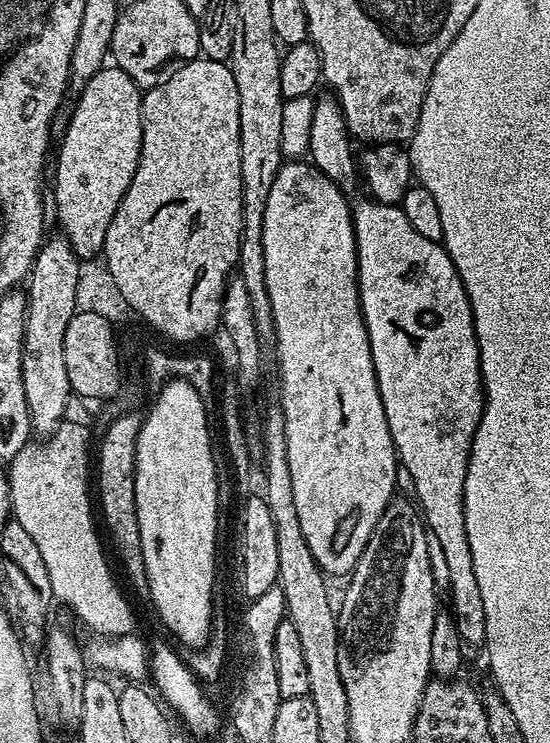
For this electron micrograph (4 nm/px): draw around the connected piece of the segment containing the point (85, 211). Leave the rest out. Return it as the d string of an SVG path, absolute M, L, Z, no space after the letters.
M105 66L98 70L98 74L94 74L94 78L90 78L90 82L86 82L84 88L79 89L77 96L80 97L76 100L76 109L73 110L72 117L68 120L68 129L65 130L64 137L60 140L60 153L56 156L56 216L60 219L61 229L59 228L59 231L64 239L70 242L74 254L79 256L81 261L85 261L99 257L103 253L106 230L110 230L110 222L114 218L114 214L134 178L134 170L140 161L140 147L142 146L142 110L140 109L140 102L142 90L132 81L130 74L126 74L121 68Z

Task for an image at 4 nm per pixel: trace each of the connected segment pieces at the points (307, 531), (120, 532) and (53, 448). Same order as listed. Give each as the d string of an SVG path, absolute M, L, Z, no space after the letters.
M300 158L293 159L291 162L281 164L278 170L278 178L274 178L274 187L270 189L270 198L266 202L266 218L262 218L262 258L266 262L266 294L270 294L270 310L274 310L274 330L276 331L274 353L276 352L276 360L280 363L280 392L278 392L278 399L282 402L282 414L286 414L286 454L290 462L290 486L294 486L294 506L298 509L298 522L302 526L302 535L306 537L306 546L310 546L310 554L314 554L318 566L323 570L325 577L328 578L333 578L332 576L347 577L352 569L355 568L362 550L366 550L366 542L370 542L370 534L374 530L374 526L378 526L378 518L382 518L382 510L386 510L386 506L394 499L395 492L392 491L396 488L396 468L398 472L396 447L392 441L390 426L386 422L386 410L382 406L382 398L378 390L376 371L374 370L374 362L370 354L368 331L364 325L364 315L360 313L360 283L356 277L356 231L352 225L353 209L350 207L350 204L348 208L348 200L349 197L341 188L330 178L326 178L326 174L319 172L311 162L305 162Z
M133 408L130 409L129 411L127 411L126 413L120 415L120 417L118 418L113 418L111 421L109 421L107 423L106 426L106 430L104 432L104 436L100 442L100 448L98 450L96 450L96 480L97 480L97 476L98 476L98 496L97 496L97 492L96 492L96 498L98 501L98 508L100 511L100 508L102 510L102 514L104 516L104 524L106 526L106 530L108 532L108 536L110 538L110 542L124 568L124 572L131 584L131 586L138 592L140 592L140 594L144 594L147 593L148 591L148 579L146 578L146 574L145 574L145 559L142 558L142 540L141 540L141 531L138 528L138 516L137 516L137 500L134 498L134 482L132 481L133 477L135 476L135 472L136 472L136 442L137 442L137 436L140 433L141 430L141 426L144 422L144 418L145 418L145 413L138 408Z
M70 420L61 421L59 427L55 429L45 440L44 444L35 444L35 442L29 442L22 450L14 456L12 460L8 462L6 471L8 473L8 485L10 486L10 498L13 519L16 519L25 527L25 531L28 531L30 538L33 539L38 545L38 550L41 551L42 560L46 563L47 577L50 578L51 590L53 597L60 603L64 602L71 610L82 620L83 624L90 630L89 633L97 636L104 637L120 637L129 636L135 630L136 618L132 612L132 608L129 602L124 599L124 596L114 578L114 574L108 564L108 560L104 554L104 548L94 522L94 516L92 514L92 508L94 512L94 504L92 496L88 494L88 478L92 476L92 446L90 450L90 432L82 424L78 422L70 422Z

